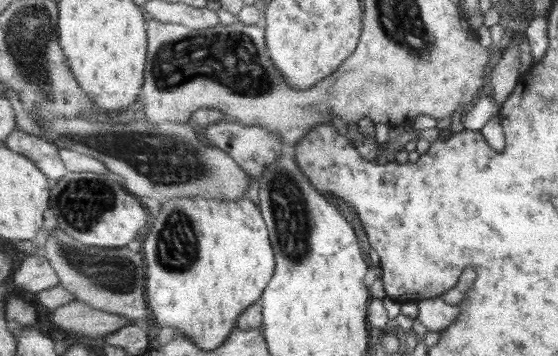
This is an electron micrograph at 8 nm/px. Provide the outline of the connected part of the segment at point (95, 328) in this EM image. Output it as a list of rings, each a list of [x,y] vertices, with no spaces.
[[[71,301],[50,312],[51,322],[66,333],[99,339],[131,322],[125,316],[103,312],[83,301]]]

